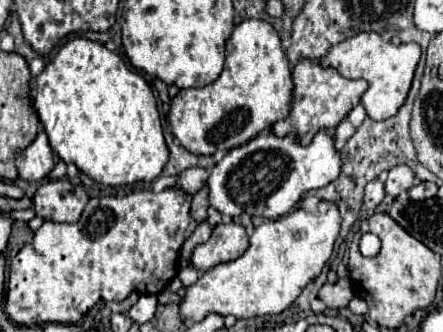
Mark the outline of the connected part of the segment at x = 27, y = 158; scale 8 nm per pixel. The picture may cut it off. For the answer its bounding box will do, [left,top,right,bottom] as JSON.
[16,132,54,182]

